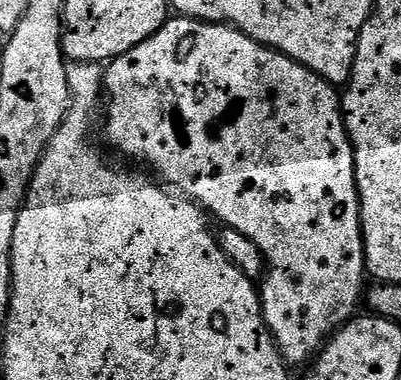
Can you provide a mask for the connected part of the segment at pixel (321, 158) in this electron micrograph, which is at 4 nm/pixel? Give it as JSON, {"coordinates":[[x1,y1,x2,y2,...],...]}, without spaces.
{"coordinates":[[170,17,159,31,148,37,148,41,140,41,136,49,128,49,128,53,109,60,104,71,104,111,105,107,106,139,116,150,123,151,128,158,135,159,146,167,151,167,155,171,153,174,167,188,181,193,211,216,218,215,219,224,240,229,240,233,244,233,244,237,248,237,248,241,252,241,252,245,260,249,267,266,266,274,260,283,262,316,266,328,269,329,278,352,287,364,309,364,322,350,326,340,338,328,355,318,357,311,354,310,361,299,363,302,366,279,368,280,366,250,362,240,362,210,356,185,356,161,346,132,346,116,342,113,342,95,339,88,312,73,312,69,292,61,282,51,265,47,263,43,257,43,243,31,225,23,203,23,200,19]]}

